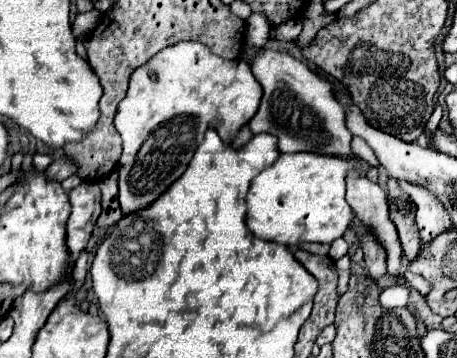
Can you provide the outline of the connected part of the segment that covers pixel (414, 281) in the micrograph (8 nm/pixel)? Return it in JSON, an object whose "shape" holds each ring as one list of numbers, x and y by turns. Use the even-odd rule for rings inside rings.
{"shape":[[406,272,404,276,406,276,408,284,420,292,420,296,422,296,422,298,426,298,426,296,428,296,428,292,430,292,430,284,428,284,422,276,416,276,416,274,412,274,412,272]]}

